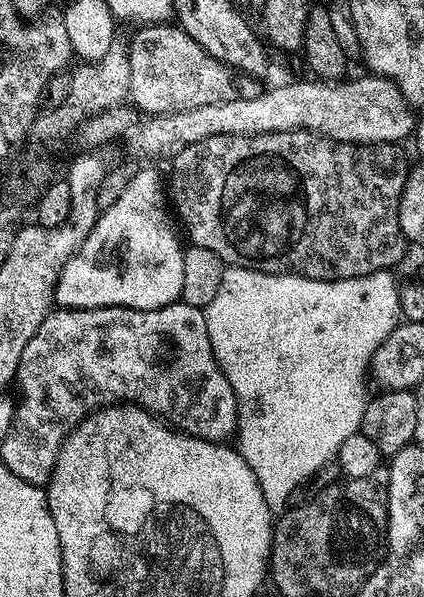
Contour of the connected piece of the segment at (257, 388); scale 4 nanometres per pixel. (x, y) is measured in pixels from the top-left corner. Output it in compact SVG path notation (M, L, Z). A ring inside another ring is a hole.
M227 266L225 272L222 290L217 292L217 296L213 296L213 300L205 308L209 340L213 344L213 354L217 364L225 372L239 405L237 449L249 464L249 468L253 468L253 476L257 476L257 484L261 484L261 492L265 496L267 507L273 512L283 512L288 509L290 493L310 483L322 466L336 461L345 440L349 440L349 436L360 433L363 413L368 403L367 390L363 387L363 374L365 378L371 364L371 357L375 355L377 348L391 335L396 326L400 325L399 291L401 286L400 283L395 283L394 273L391 270L378 270L369 276L336 282L302 278L300 274L267 274L264 270L250 270L244 266Z

